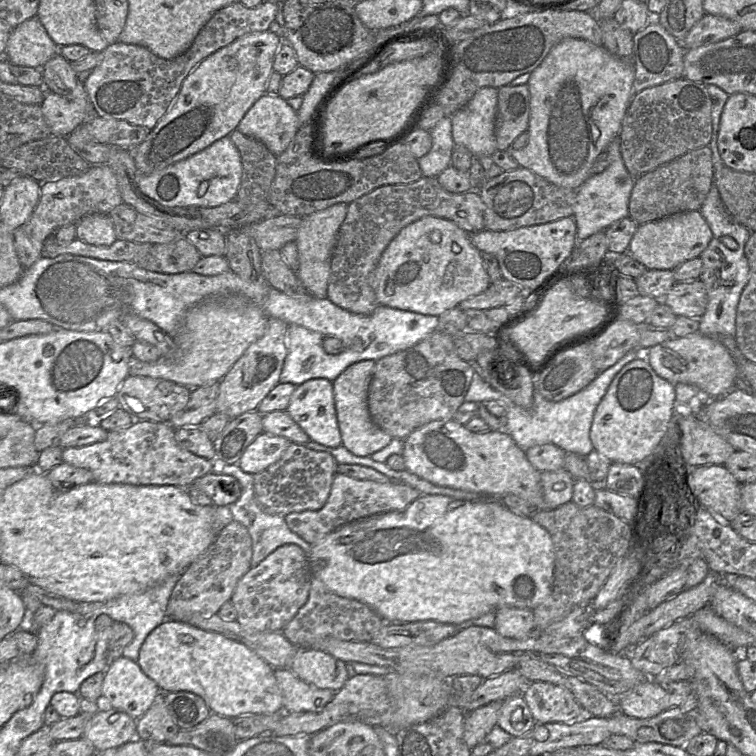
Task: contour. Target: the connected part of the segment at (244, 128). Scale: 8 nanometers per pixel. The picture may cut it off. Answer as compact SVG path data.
M264 94L247 111L236 130L263 143L278 156L296 136L299 119L287 100Z

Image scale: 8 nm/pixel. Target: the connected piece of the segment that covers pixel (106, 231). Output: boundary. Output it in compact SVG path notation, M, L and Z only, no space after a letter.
M93 214L80 219L76 222L76 238L95 246L110 246L117 240L109 214Z

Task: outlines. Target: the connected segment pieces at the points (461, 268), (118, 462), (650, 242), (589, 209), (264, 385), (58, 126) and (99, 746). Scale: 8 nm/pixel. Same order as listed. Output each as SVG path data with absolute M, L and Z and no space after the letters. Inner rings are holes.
M424 216L402 228L372 273L372 288L380 305L432 316L484 292L490 284L470 234L453 221L435 216Z
M134 421L127 428L109 432L105 441L62 449L62 462L89 470L93 481L99 484L171 485L186 489L218 465L179 447L174 435L175 428L168 422Z
M699 210L679 212L639 225L630 241L628 253L647 269L674 270L687 260L699 257L708 246L712 236L711 229Z
M620 136L607 146L610 156L609 166L601 173L590 175L577 189L573 219L577 225L577 241L582 241L592 234L605 231L614 222L629 216L629 199L635 184L635 178L628 172L620 149Z
M269 317L264 335L252 343L219 381L216 411L233 419L243 413L256 411L260 402L279 383L280 373L287 355L288 324Z
M46 91L41 112L52 135L67 137L86 122L83 107L51 91Z
M113 708L99 711L88 721L82 737L92 743L97 753L111 754L136 737L136 721Z

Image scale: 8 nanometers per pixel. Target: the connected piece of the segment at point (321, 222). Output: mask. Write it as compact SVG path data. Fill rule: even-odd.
M337 203L302 218L295 240L299 254L299 267L296 274L303 287L315 298L327 298L330 261L336 244L337 233L347 215L348 205Z

